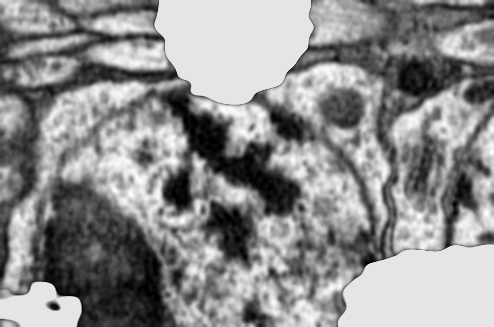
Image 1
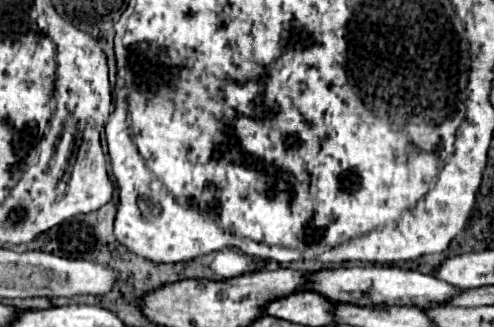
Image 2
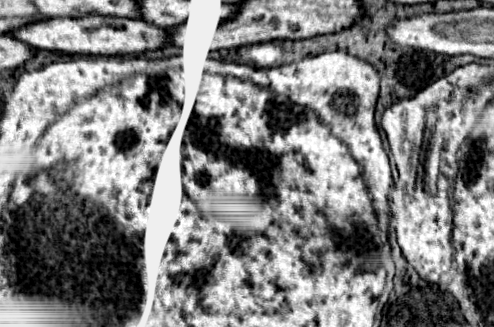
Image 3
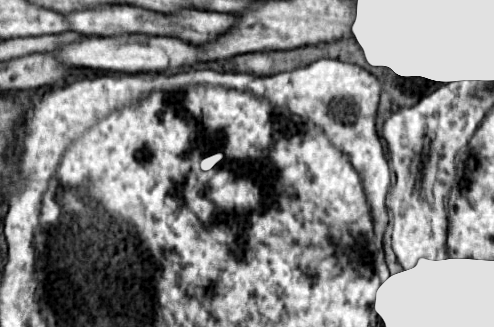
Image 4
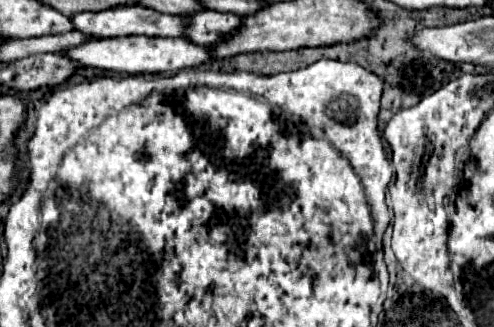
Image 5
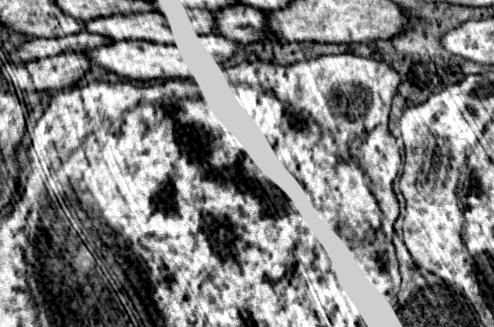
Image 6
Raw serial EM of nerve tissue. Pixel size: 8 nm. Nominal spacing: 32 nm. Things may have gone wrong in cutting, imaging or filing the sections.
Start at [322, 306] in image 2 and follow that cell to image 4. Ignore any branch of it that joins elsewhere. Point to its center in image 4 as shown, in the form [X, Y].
[198, 27]

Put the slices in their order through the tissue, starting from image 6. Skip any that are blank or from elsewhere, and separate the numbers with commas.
6, 1, 5, 4, 3, 2

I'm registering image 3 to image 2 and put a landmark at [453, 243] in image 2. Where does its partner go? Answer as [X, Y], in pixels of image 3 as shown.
[12, 81]

